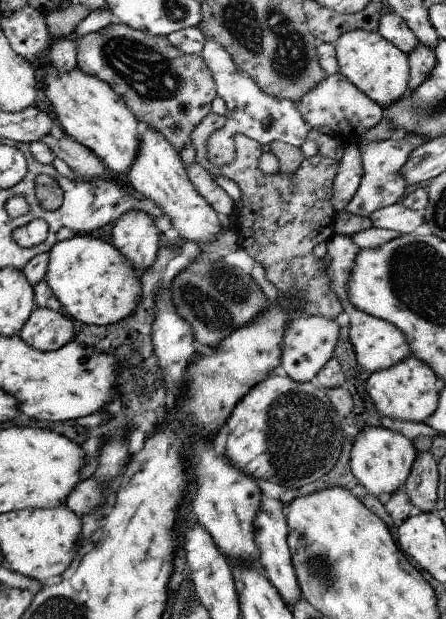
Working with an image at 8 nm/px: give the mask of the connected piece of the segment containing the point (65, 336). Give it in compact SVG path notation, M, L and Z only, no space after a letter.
M36 307L19 336L32 347L49 352L60 349L74 337L75 323L53 309Z

